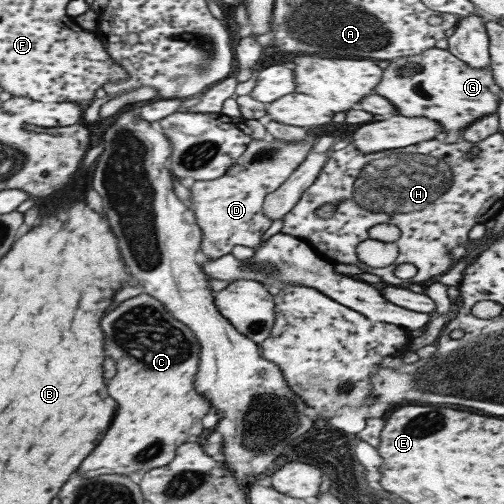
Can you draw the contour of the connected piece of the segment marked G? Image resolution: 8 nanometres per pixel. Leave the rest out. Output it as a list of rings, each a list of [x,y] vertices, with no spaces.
[[[434,46],[416,55],[388,61],[389,65],[381,71],[379,85],[373,87],[373,92],[377,96],[383,96],[389,104],[393,104],[395,115],[429,118],[428,120],[438,125],[438,131],[443,135],[464,130],[467,126],[473,125],[473,122],[479,121],[479,118],[496,112],[497,92],[500,88],[495,84],[488,65],[471,67],[452,55],[447,49],[439,49]]]

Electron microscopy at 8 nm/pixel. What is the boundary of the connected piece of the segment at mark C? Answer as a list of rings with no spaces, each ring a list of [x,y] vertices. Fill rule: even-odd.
[[[143,292],[116,304],[115,310],[105,314],[99,324],[105,336],[105,356],[109,356],[117,366],[113,376],[115,380],[111,378],[107,382],[107,394],[115,400],[117,410],[101,442],[79,464],[77,474],[83,478],[113,473],[128,477],[131,472],[145,472],[169,464],[179,444],[187,442],[189,436],[201,434],[201,417],[210,409],[209,401],[193,389],[198,366],[198,343],[189,328],[175,320],[161,302]]]

